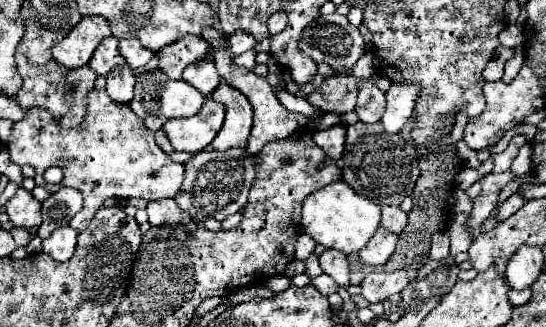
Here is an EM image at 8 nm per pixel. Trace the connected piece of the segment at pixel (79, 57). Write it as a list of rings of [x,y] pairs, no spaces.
[[[83,17],[71,33],[53,45],[53,59],[65,69],[77,69],[89,63],[101,39],[109,37],[111,29],[103,17]]]

